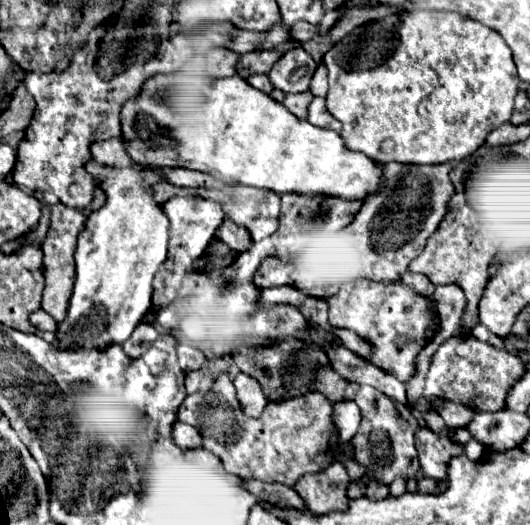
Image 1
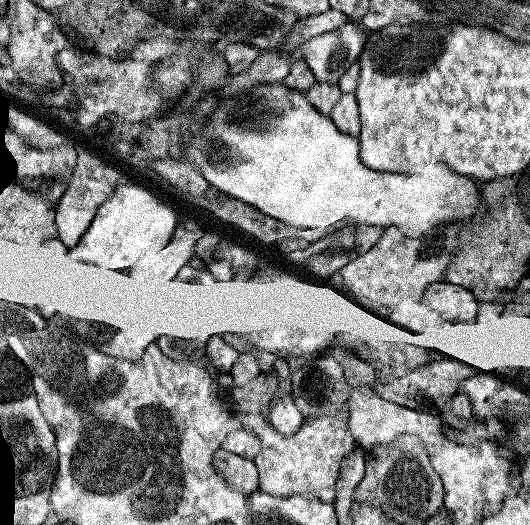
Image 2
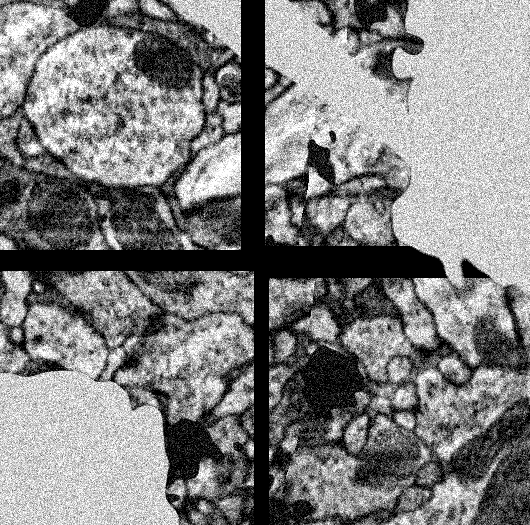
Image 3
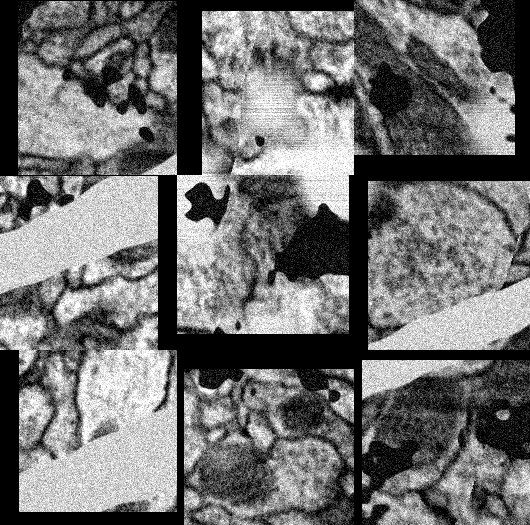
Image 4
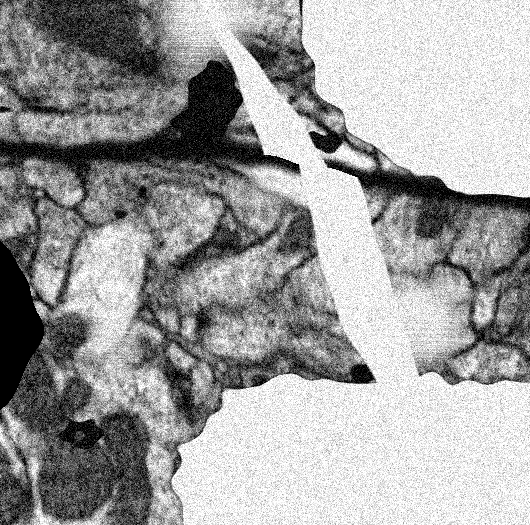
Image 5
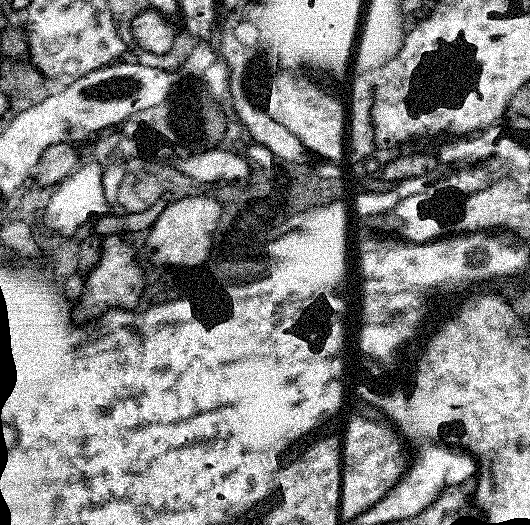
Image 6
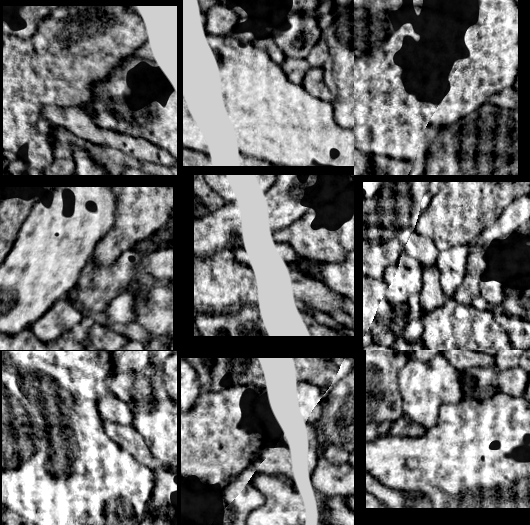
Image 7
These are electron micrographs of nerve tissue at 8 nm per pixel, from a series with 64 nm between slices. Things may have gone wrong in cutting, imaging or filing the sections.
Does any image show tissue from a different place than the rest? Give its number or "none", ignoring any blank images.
6

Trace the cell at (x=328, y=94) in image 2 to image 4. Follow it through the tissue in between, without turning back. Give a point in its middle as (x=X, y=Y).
(x=121, y=90)

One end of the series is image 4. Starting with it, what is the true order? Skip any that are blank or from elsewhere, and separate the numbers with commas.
4, 3, 1, 7, 5, 2

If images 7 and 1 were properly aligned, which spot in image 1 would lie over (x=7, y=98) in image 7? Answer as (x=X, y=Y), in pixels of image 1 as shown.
(x=50, y=136)

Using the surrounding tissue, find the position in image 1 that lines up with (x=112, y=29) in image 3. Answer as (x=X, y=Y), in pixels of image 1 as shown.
(x=417, y=12)

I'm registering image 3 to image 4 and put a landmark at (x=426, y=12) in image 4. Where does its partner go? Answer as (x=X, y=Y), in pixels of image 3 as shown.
(x=510, y=369)

